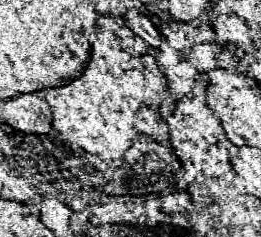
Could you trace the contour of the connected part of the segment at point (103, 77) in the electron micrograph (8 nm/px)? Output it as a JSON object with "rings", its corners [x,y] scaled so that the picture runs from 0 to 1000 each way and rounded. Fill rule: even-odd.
{"rings":[[[379,135],[333,287],[280,346],[180,371],[165,430],[195,464],[195,532],[280,616],[387,667],[425,717],[456,709],[525,557],[510,540],[517,473],[540,447],[609,456],[640,414],[640,363],[609,312],[548,287],[540,253],[464,203],[433,135]]]}

